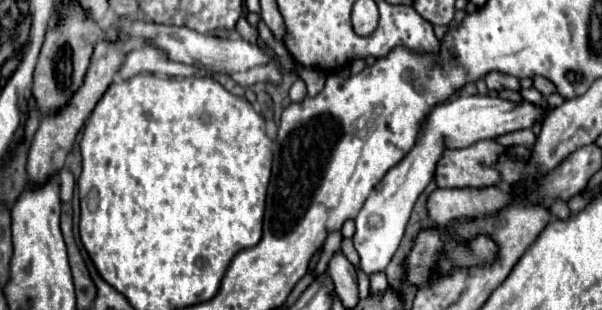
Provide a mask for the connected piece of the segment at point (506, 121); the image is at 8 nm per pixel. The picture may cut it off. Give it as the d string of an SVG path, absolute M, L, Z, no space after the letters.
M460 95L454 101L448 101L444 105L438 105L424 129L418 135L416 145L412 151L394 167L390 169L382 181L372 189L368 199L364 201L358 217L356 217L356 235L354 235L354 247L360 253L360 267L364 273L376 273L384 271L390 263L392 255L396 253L400 239L404 235L408 217L412 213L412 207L418 199L418 195L426 189L426 185L434 177L434 169L444 155L446 149L462 149L468 147L480 139L494 139L518 129L530 129L534 121L542 119L544 111L534 107L528 101L512 103L504 101L500 97L482 97L482 95Z

